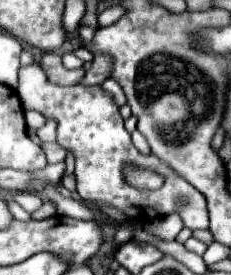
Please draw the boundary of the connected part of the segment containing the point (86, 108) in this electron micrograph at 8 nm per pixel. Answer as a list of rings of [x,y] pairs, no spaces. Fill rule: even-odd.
[[[38,62],[30,66],[22,66],[18,70],[18,96],[24,104],[24,108],[38,110],[46,118],[54,118],[57,122],[57,142],[74,154],[76,191],[79,196],[89,204],[108,204],[116,210],[120,210],[126,218],[132,220],[152,220],[152,218],[164,218],[172,212],[176,212],[176,198],[186,196],[188,206],[180,208],[180,218],[186,228],[208,228],[208,208],[206,198],[188,184],[180,174],[176,174],[164,160],[160,160],[154,154],[140,154],[130,134],[124,128],[124,120],[120,116],[120,110],[114,102],[114,98],[100,86],[58,86],[48,80],[42,66]],[[134,162],[142,168],[150,168],[160,172],[166,182],[158,190],[136,190],[132,186],[126,186],[122,164]]]

